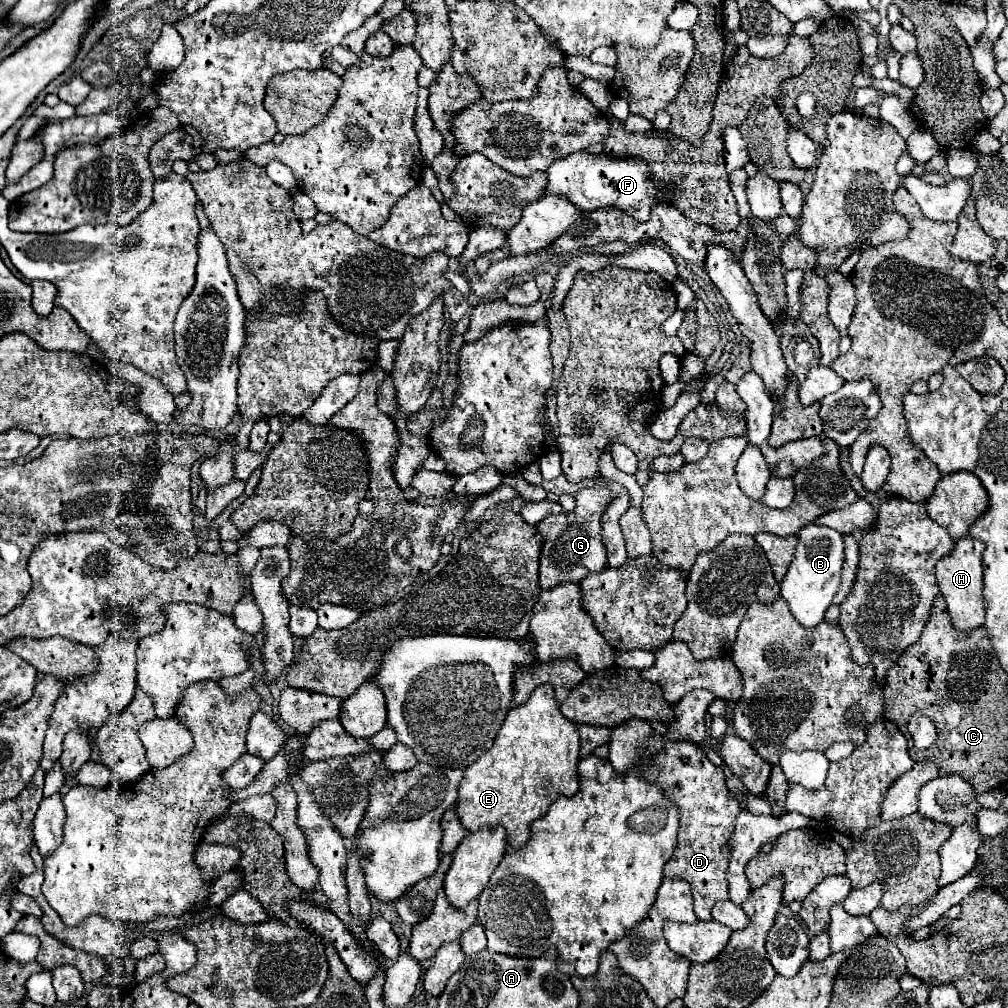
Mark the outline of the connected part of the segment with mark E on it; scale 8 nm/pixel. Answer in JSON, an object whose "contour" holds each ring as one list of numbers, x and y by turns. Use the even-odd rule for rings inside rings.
{"contour":[[551,684,539,686,533,690,529,700,517,708,511,708,503,726,495,736,495,744,487,750,479,760,475,760,463,772,463,780,459,784,459,800,457,800,457,816,469,832,479,830,487,824,501,824,507,830,507,842,513,848,523,846,531,838,531,824,547,814,551,804,561,796,573,796,579,790,579,732,569,718,565,718,555,700,555,692]]}

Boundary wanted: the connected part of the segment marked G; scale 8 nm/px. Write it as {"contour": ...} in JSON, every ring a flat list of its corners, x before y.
{"contour":[[603,482,585,484,577,494,577,506,573,512,561,512,549,516,537,524,537,534,543,536,539,556,539,588,551,588,557,584,579,582,589,572,601,572,607,566,607,548,601,540,601,516,613,502,613,490]]}

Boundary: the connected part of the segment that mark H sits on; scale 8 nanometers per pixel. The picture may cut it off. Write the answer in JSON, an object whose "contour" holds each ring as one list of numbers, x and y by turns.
{"contour":[[961,538,955,542,955,548,951,554,943,556,937,562,937,582,941,588,941,594,947,598,947,610,953,620,953,626,959,630,973,630,983,624,985,610,983,610,983,566,981,566,981,554,985,544,975,538]]}

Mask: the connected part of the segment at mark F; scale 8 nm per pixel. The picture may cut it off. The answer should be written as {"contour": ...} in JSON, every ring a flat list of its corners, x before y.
{"contour":[[573,152,561,160,555,160,547,168,545,194,565,196,579,212,595,210,601,206,617,206,631,214,635,220,649,220,649,210,657,204,659,190,667,190,665,184,655,184,649,178,649,170,639,158,609,158,605,154,591,156,587,152]]}

